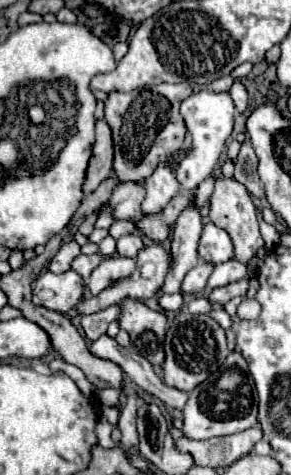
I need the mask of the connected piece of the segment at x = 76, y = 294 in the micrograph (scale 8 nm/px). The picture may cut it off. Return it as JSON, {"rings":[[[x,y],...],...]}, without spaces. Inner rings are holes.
{"rings":[[[73,269],[61,275],[45,271],[37,277],[31,297],[35,305],[41,305],[57,313],[69,313],[83,299],[83,291],[83,279]]]}

